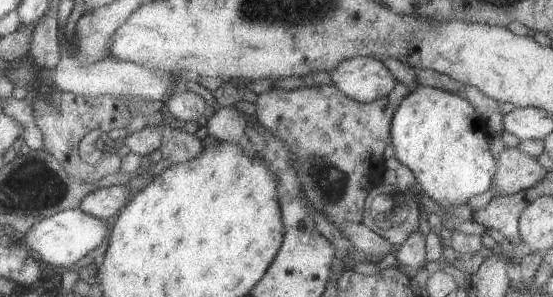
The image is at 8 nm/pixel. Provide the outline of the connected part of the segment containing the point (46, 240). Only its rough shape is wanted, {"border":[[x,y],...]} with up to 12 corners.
{"border":[[79,208],[17,237],[47,269],[74,266],[105,244],[105,219]]}

